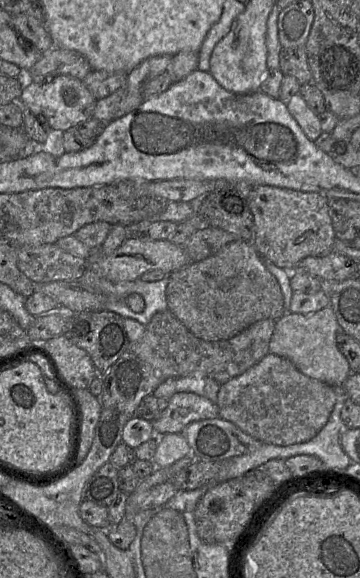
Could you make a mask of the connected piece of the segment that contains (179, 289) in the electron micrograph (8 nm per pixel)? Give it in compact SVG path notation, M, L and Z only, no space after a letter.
M237 240L214 255L171 273L166 289L168 310L196 337L205 341L229 339L263 319L278 320L285 314L284 296L276 277L268 270L252 242Z

